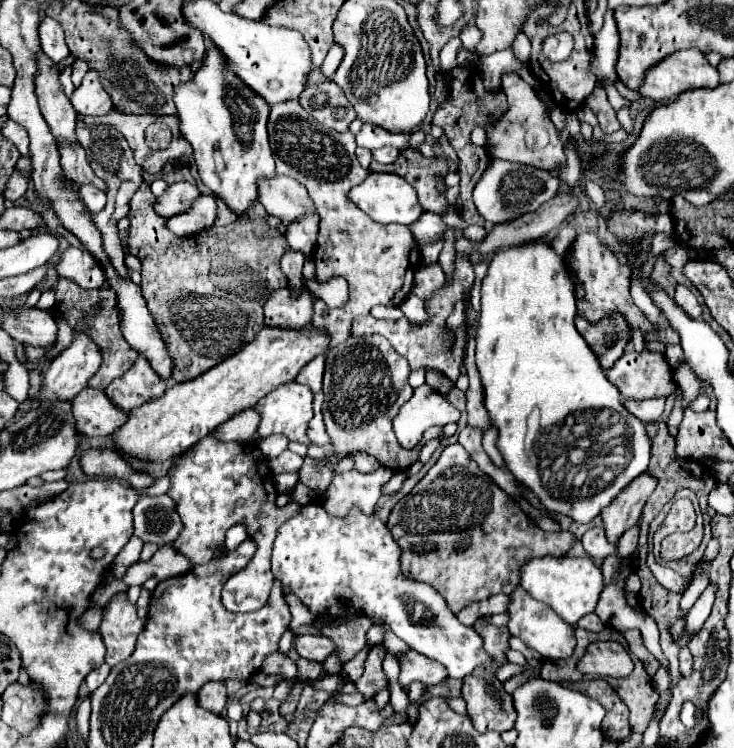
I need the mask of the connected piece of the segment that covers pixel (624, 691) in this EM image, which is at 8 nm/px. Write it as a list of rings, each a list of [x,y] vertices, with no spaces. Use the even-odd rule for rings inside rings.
[[[632,656],[634,672],[624,680],[610,682],[620,700],[630,708],[630,726],[634,732],[644,732],[648,728],[654,704],[658,700],[658,692],[654,690],[652,678],[646,674],[642,662]]]

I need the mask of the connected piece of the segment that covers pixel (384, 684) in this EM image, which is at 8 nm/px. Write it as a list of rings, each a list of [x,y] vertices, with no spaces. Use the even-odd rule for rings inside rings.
[[[372,646],[364,664],[362,676],[354,682],[356,690],[364,696],[364,700],[374,700],[374,696],[382,690],[388,688],[388,676],[382,670],[382,660],[384,660],[384,646]]]

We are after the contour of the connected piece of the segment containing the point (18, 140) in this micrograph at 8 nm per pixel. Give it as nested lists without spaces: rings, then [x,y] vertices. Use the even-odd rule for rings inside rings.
[[[8,120],[8,122],[6,122],[6,128],[4,128],[4,136],[16,144],[16,148],[20,150],[20,154],[22,154],[22,156],[30,156],[30,148],[28,148],[28,134],[26,134],[26,130],[24,130],[20,124],[16,124],[16,122]]]

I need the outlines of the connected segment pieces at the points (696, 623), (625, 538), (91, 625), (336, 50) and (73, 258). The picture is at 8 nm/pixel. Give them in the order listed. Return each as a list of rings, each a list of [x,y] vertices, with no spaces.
[[[708,586],[702,592],[702,596],[696,600],[696,604],[692,606],[692,610],[688,612],[688,616],[686,616],[686,636],[688,638],[692,638],[702,628],[704,620],[710,614],[712,602],[714,602],[714,586]]]
[[[640,524],[628,529],[619,539],[617,550],[621,557],[630,558],[636,550],[640,532]]]
[[[92,606],[86,614],[84,614],[84,618],[82,618],[82,622],[84,622],[84,626],[88,628],[88,630],[98,630],[98,626],[100,626],[100,622],[102,622],[102,614],[104,614],[104,608],[100,608],[100,606]]]
[[[334,42],[332,48],[328,50],[328,56],[326,56],[324,64],[322,64],[322,74],[324,74],[324,76],[332,76],[332,74],[336,72],[336,68],[340,66],[342,56],[344,56],[344,48],[342,48],[338,42]]]
[[[74,246],[62,254],[56,270],[62,278],[72,278],[82,288],[102,288],[106,284],[106,270],[102,264],[90,256],[90,252]]]

